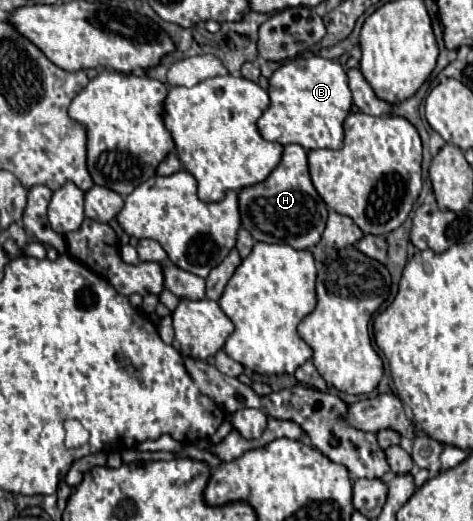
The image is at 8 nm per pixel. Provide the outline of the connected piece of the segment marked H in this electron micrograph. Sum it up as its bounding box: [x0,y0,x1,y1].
[238,144,328,250]

